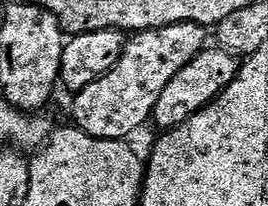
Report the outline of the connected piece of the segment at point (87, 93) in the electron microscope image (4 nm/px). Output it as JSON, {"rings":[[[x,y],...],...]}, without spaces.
{"rings":[[[181,22],[171,26],[159,26],[157,30],[143,30],[135,33],[129,39],[120,56],[120,60],[100,80],[88,84],[88,88],[77,91],[74,98],[73,125],[93,138],[116,138],[119,140],[129,139],[129,134],[134,134],[145,122],[151,121],[156,106],[156,100],[160,100],[160,92],[168,85],[168,80],[193,60],[201,50],[207,49],[207,27],[199,22]]]}

